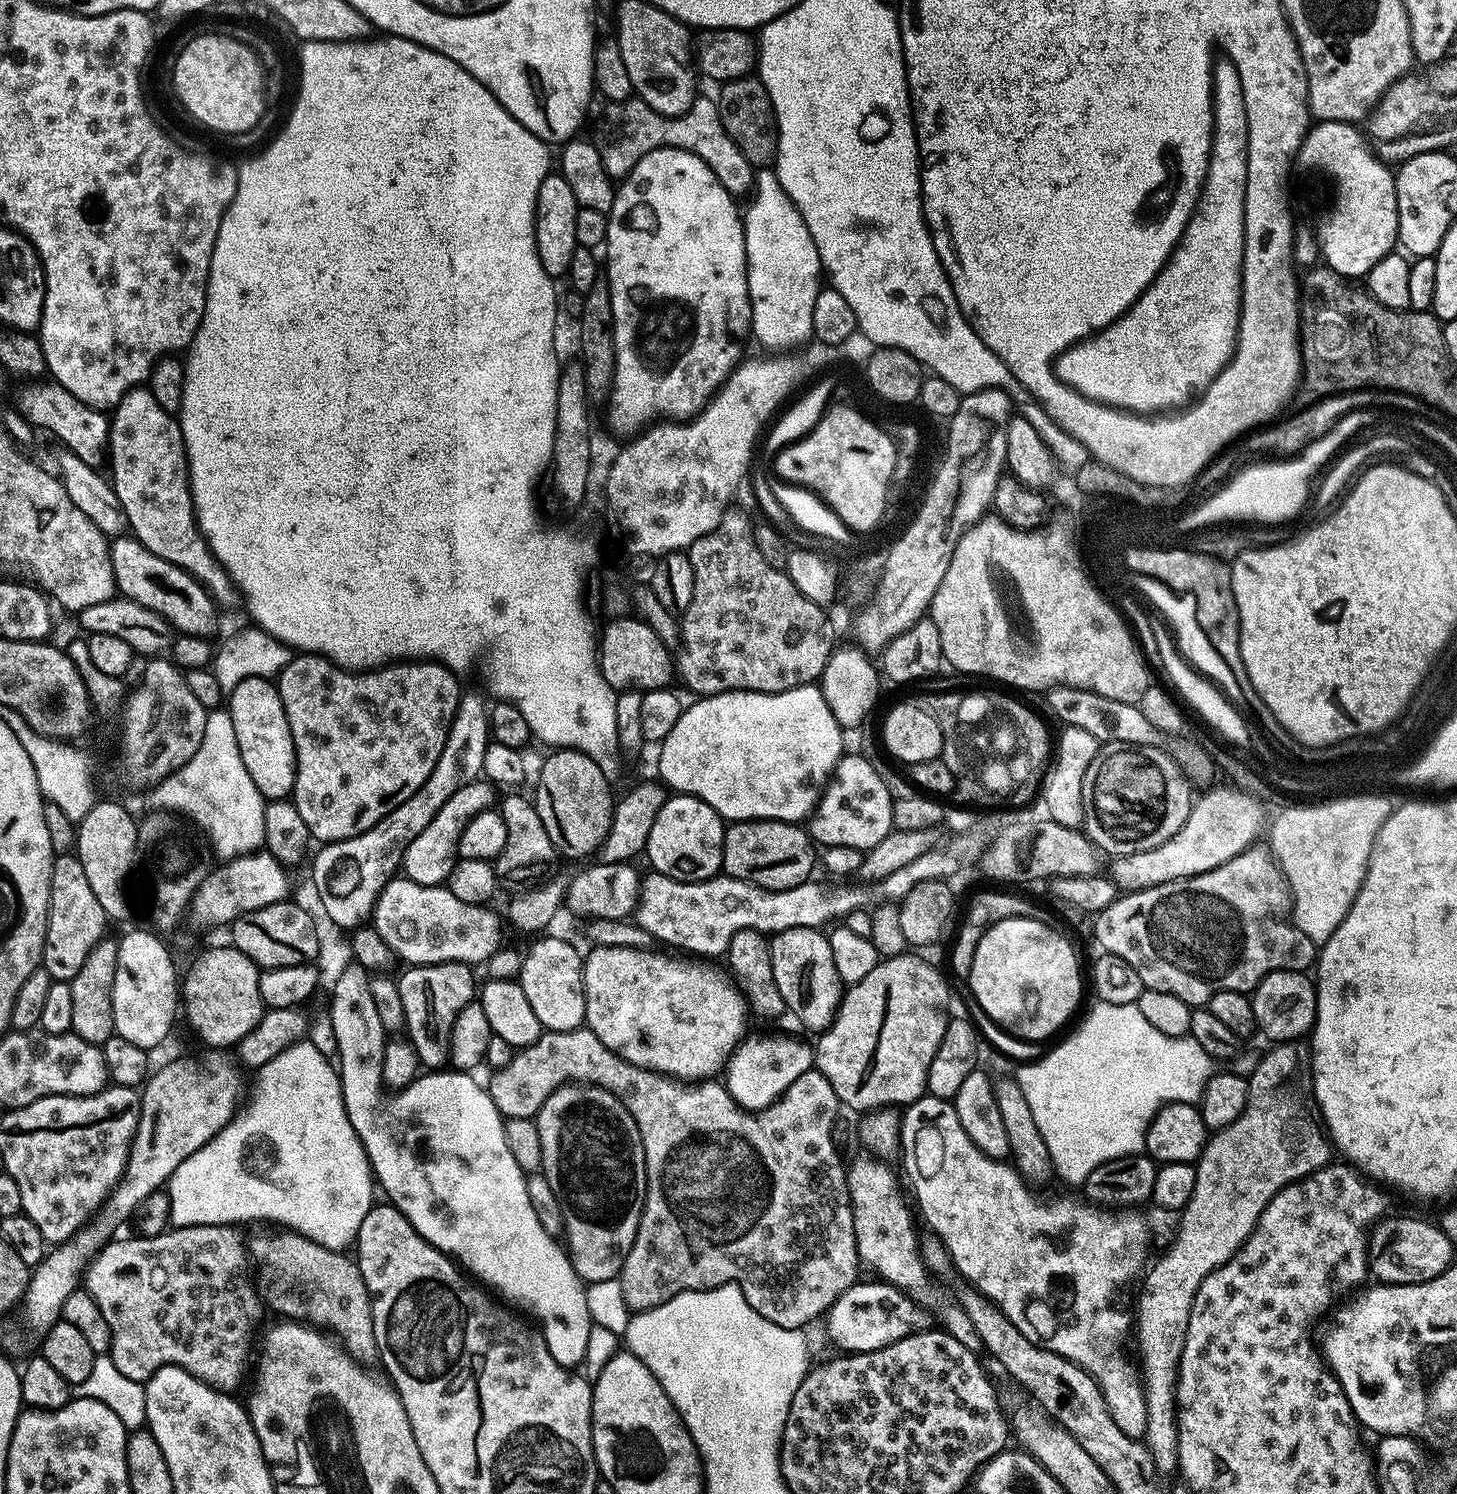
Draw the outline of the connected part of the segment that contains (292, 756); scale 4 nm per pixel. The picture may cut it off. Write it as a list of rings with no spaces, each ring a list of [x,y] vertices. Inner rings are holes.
[[[267,676],[246,678],[227,697],[226,707],[234,722],[234,738],[238,738],[246,774],[254,778],[254,786],[258,786],[265,801],[291,797],[296,781],[296,751],[279,687]]]

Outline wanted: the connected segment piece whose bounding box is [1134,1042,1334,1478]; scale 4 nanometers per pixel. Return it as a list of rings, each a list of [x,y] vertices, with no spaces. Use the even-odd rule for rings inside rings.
[[[1276,1042],[1271,1045],[1272,1049],[1269,1050],[1268,1053],[1263,1057],[1262,1055],[1257,1059],[1256,1068],[1250,1073],[1247,1077],[1248,1082],[1248,1093],[1246,1094],[1246,1106],[1242,1110],[1242,1114],[1238,1114],[1238,1118],[1234,1118],[1234,1122],[1230,1122],[1230,1126],[1226,1126],[1225,1128],[1213,1131],[1211,1135],[1208,1137],[1208,1145],[1204,1147],[1202,1150],[1202,1154],[1200,1155],[1199,1160],[1196,1161],[1196,1177],[1194,1178],[1194,1194],[1190,1194],[1190,1202],[1182,1209],[1179,1213],[1178,1219],[1180,1219],[1180,1225],[1176,1228],[1176,1237],[1172,1240],[1172,1245],[1169,1246],[1168,1249],[1165,1250],[1164,1253],[1160,1256],[1160,1261],[1157,1262],[1156,1265],[1153,1263],[1151,1267],[1147,1269],[1146,1275],[1143,1277],[1144,1280],[1144,1293],[1140,1296],[1140,1301],[1135,1301],[1134,1304],[1134,1342],[1136,1340],[1137,1344],[1140,1346],[1140,1360],[1138,1356],[1138,1364],[1142,1369],[1142,1383],[1144,1386],[1144,1397],[1146,1398],[1146,1412],[1148,1414],[1148,1431],[1146,1433],[1146,1443],[1148,1445],[1148,1449],[1150,1450],[1150,1454],[1154,1458],[1154,1462],[1158,1466],[1158,1470],[1160,1471],[1161,1477],[1168,1478],[1168,1475],[1171,1472],[1175,1473],[1177,1471],[1178,1465],[1180,1463],[1180,1459],[1178,1458],[1178,1430],[1176,1429],[1176,1413],[1178,1411],[1176,1407],[1176,1382],[1180,1375],[1180,1359],[1182,1358],[1182,1350],[1184,1349],[1184,1343],[1186,1342],[1186,1330],[1188,1329],[1188,1323],[1190,1322],[1190,1310],[1194,1306],[1194,1298],[1196,1297],[1197,1290],[1200,1289],[1200,1283],[1205,1280],[1215,1270],[1215,1268],[1221,1268],[1225,1262],[1230,1259],[1236,1253],[1237,1250],[1240,1249],[1243,1244],[1248,1240],[1248,1236],[1254,1229],[1256,1229],[1256,1223],[1258,1222],[1258,1218],[1262,1214],[1264,1210],[1266,1210],[1266,1206],[1275,1198],[1278,1193],[1283,1190],[1283,1188],[1288,1188],[1291,1184],[1298,1184],[1301,1180],[1305,1180],[1307,1176],[1312,1176],[1315,1172],[1319,1171],[1320,1168],[1326,1168],[1329,1164],[1333,1163],[1334,1160],[1334,1145],[1332,1143],[1332,1138],[1328,1134],[1327,1128],[1324,1126],[1324,1117],[1320,1115],[1320,1107],[1316,1105],[1316,1095],[1314,1094],[1314,1090],[1312,1089],[1312,1054],[1309,1048],[1309,1045],[1304,1042]]]

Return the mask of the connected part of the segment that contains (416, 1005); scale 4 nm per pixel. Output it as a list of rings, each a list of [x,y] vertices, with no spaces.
[[[417,964],[415,966],[408,966],[403,969],[405,972],[398,976],[398,983],[400,986],[400,993],[402,994],[402,1010],[404,1011],[404,1028],[406,1029],[407,1039],[412,1041],[414,1050],[418,1054],[421,1065],[428,1070],[440,1070],[449,1063],[448,1058],[448,1043],[450,1042],[450,1030],[454,1026],[454,1018],[458,1018],[458,1010],[462,1010],[462,1006],[473,1003],[474,997],[478,992],[478,980],[472,977],[473,969],[466,964]]]

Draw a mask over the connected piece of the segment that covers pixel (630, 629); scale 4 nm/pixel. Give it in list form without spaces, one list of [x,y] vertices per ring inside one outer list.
[[[631,619],[612,620],[599,633],[598,659],[606,682],[617,690],[669,687],[674,680],[674,656],[669,645],[663,644],[643,620]]]

